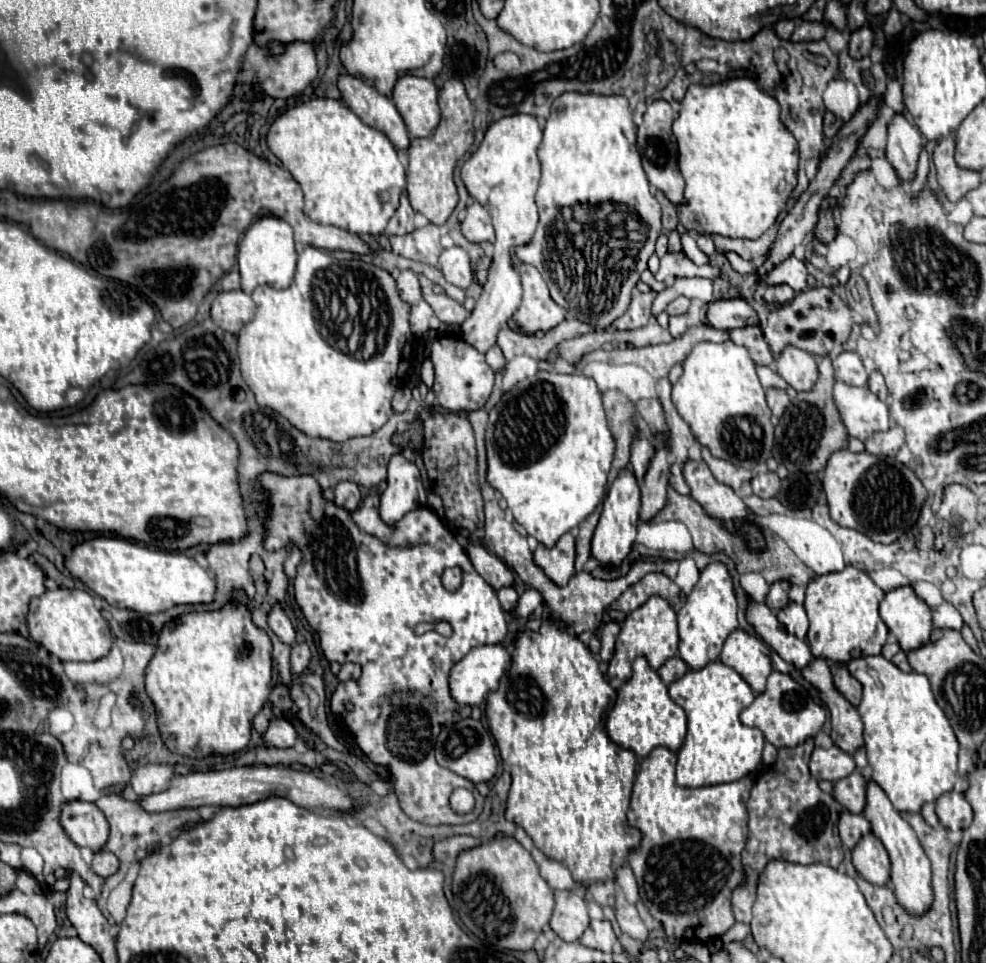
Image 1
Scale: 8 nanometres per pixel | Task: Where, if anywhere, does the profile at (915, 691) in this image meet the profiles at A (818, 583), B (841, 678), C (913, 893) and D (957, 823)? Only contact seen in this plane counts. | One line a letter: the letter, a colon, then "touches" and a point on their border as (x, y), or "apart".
A: touches (862, 656)
B: touches (857, 680)
C: touches (885, 792)
D: touches (943, 793)

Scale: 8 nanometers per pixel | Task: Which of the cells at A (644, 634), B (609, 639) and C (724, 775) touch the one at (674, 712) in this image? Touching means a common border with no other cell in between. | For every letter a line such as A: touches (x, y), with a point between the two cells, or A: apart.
A: touches (647, 664)
B: apart
C: touches (685, 716)

